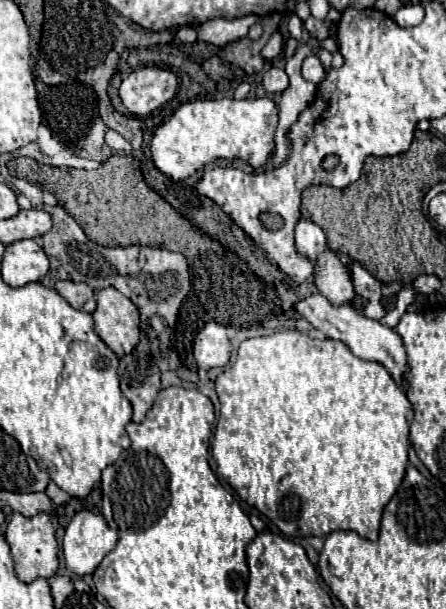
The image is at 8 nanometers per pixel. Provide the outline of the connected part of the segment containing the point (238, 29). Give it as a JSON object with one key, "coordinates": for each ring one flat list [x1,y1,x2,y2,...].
{"coordinates":[[241,16,241,18,233,18,233,20,213,18,197,28,198,40,209,42,213,46,227,46,231,42,245,38,249,26,255,22,257,22,257,16]]}

